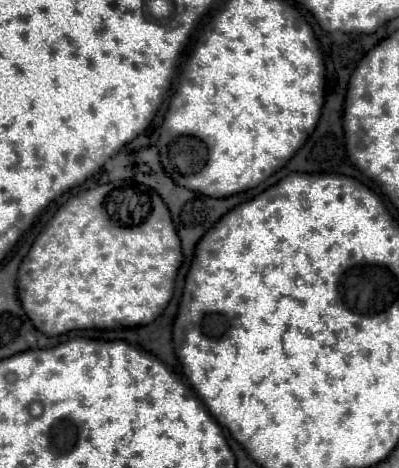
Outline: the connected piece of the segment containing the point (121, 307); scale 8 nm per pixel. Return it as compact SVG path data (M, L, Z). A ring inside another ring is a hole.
M103 184L103 186L95 186L91 190L85 190L83 194L77 194L73 198L69 198L61 210L51 218L51 222L47 224L47 228L39 234L39 238L35 240L35 244L31 246L29 254L25 256L23 264L19 266L19 300L23 304L23 310L27 312L27 316L31 318L31 322L35 324L37 330L41 330L47 336L59 336L63 332L69 330L89 330L89 329L118 329L133 328L151 324L169 304L171 296L173 296L173 288L175 288L175 276L179 266L183 264L183 250L181 250L181 240L175 232L175 226L171 224L171 214L165 206L165 202L161 200L161 196L147 188L147 186L137 186L137 184Z

